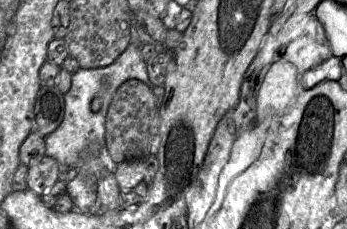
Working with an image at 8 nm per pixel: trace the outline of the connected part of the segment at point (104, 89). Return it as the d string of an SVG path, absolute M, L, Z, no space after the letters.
M130 43L128 47L108 66L82 68L72 74L71 87L64 94L64 118L60 125L45 137L45 154L54 158L62 168L82 166L88 159L105 148L106 115L117 89L128 79L138 79L150 88L146 63L141 57L140 45Z

